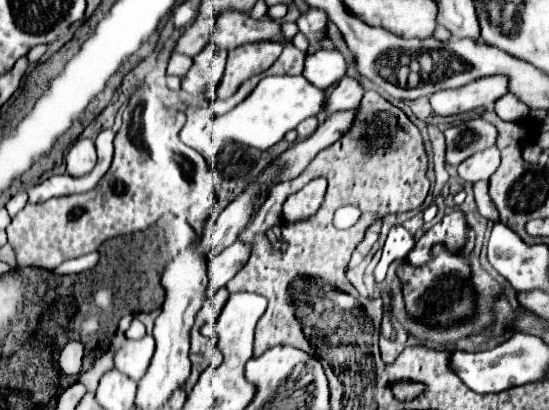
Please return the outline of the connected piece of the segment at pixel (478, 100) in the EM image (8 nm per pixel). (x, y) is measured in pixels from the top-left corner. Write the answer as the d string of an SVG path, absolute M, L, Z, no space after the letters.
M490 75L462 85L454 91L438 91L430 97L436 115L458 115L478 107L492 107L508 91L506 75Z

